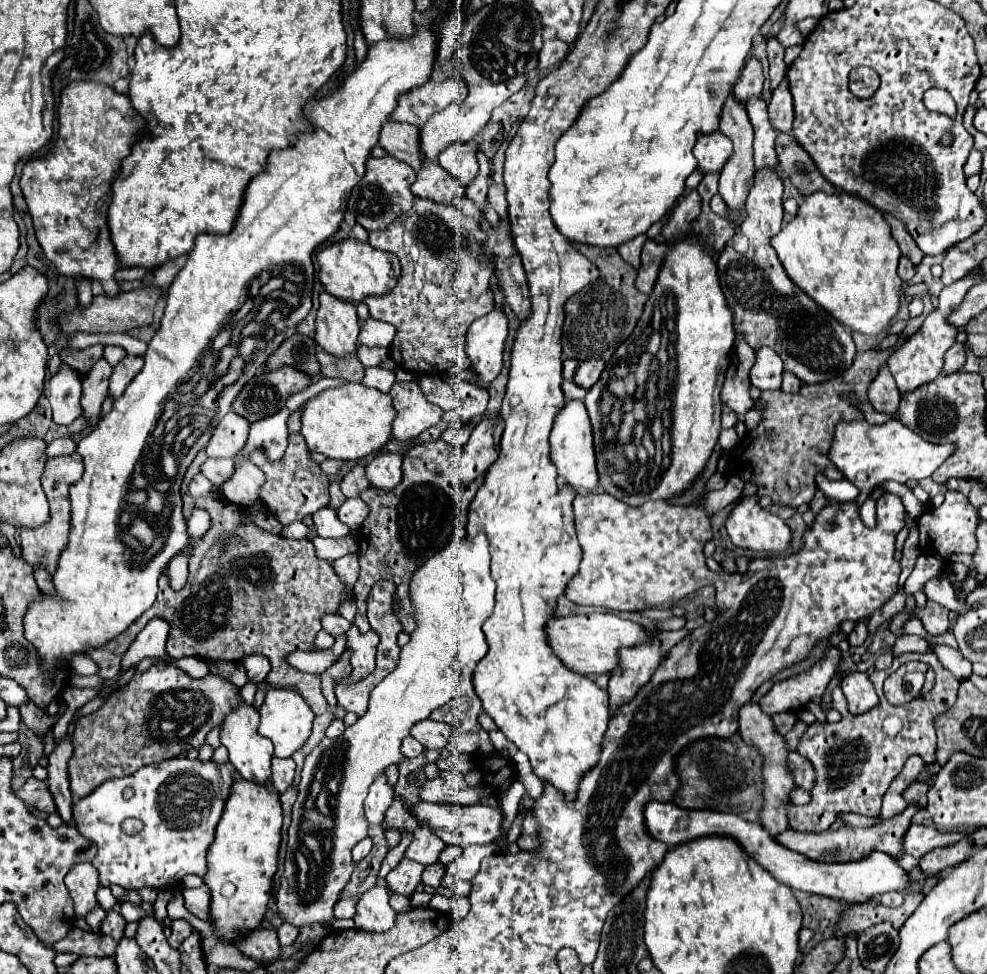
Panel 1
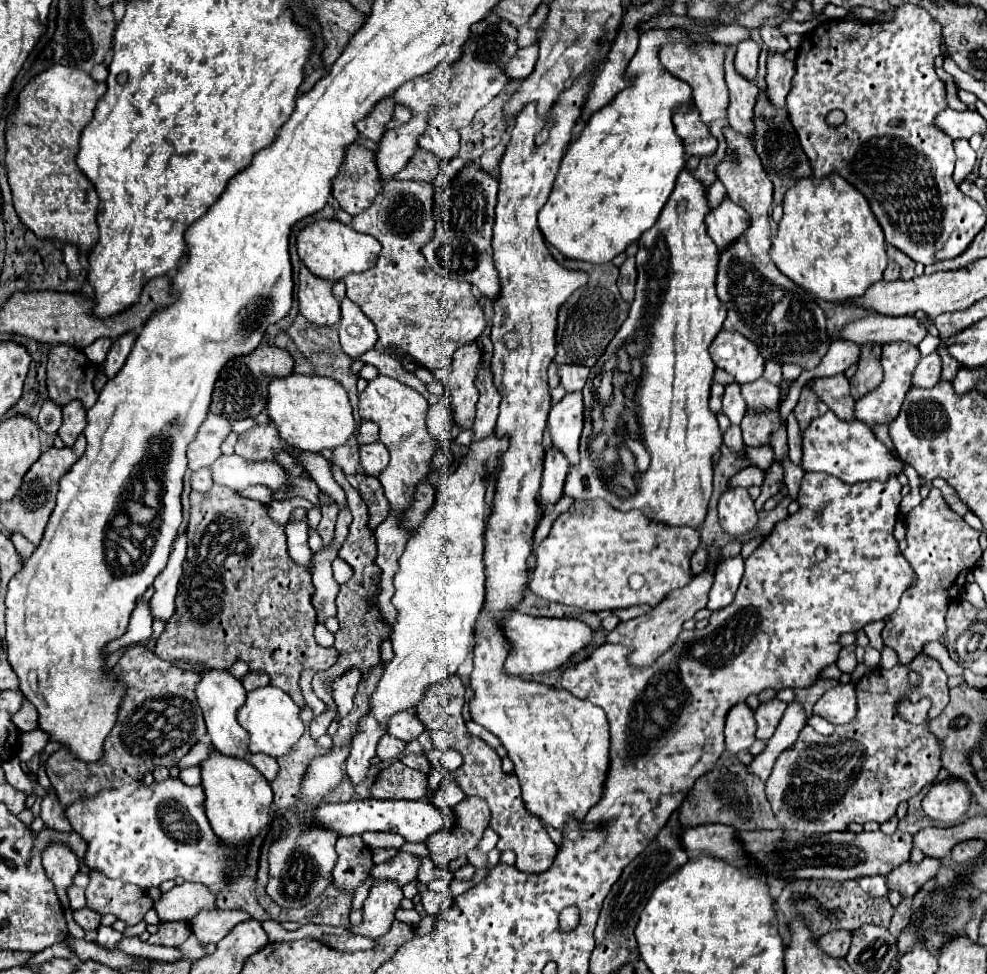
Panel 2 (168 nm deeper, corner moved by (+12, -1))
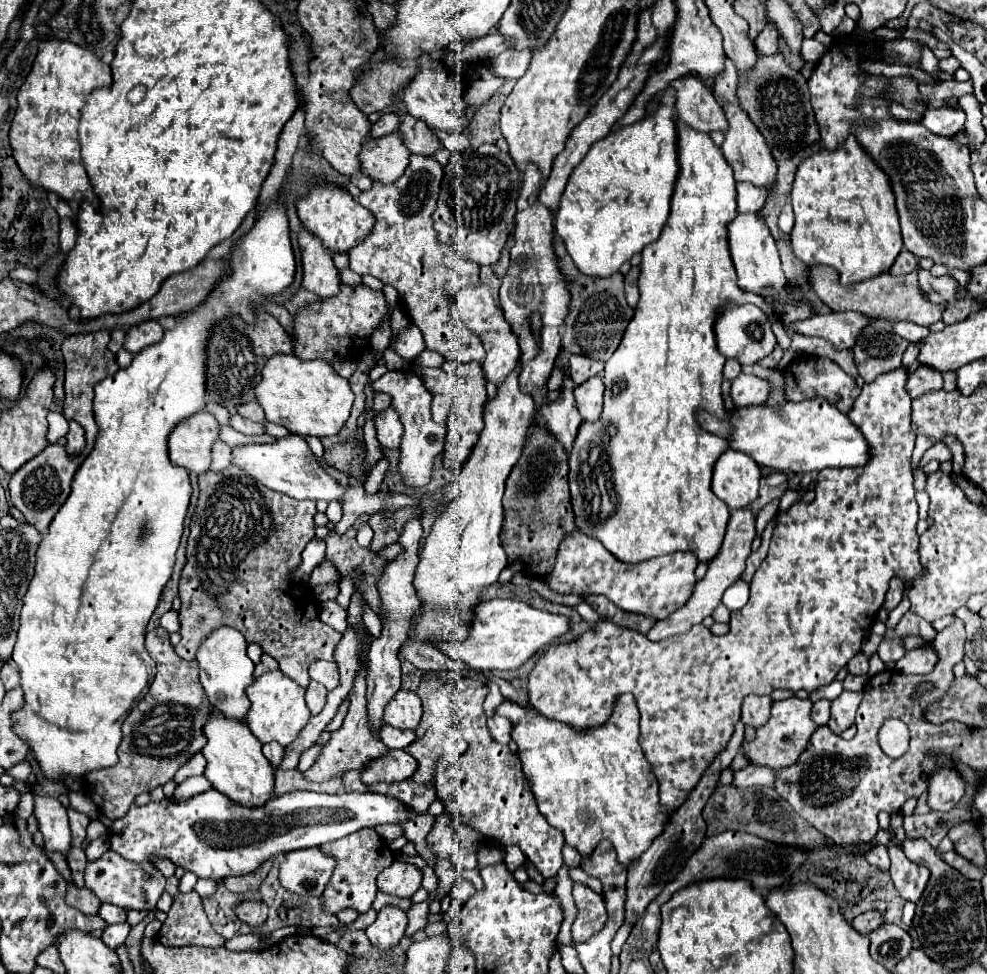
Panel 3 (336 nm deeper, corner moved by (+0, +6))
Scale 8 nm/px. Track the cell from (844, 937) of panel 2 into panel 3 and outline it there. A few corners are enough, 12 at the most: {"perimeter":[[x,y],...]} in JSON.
{"perimeter":[[867,910],[851,922],[857,932],[869,934],[885,924],[881,912]]}

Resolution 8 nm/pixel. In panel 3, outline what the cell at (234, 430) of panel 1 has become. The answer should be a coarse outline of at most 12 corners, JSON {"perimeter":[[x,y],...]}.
{"perimeter":[[205,410],[167,438],[171,462],[207,472],[219,422]]}

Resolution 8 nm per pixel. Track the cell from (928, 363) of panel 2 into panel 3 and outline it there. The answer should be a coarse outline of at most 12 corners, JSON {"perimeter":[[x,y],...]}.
{"perimeter":[[919,366],[907,380],[911,400],[943,388],[937,370]]}

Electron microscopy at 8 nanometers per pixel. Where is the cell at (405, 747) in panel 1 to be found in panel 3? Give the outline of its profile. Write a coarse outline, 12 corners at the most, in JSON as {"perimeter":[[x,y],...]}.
{"perimeter":[[381,728],[387,748],[405,748],[415,740],[413,730]]}

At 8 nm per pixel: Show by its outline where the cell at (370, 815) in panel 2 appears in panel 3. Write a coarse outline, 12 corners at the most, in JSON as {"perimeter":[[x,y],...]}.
{"perimeter":[[217,790],[131,806],[109,828],[133,862],[199,878],[257,870],[413,814],[383,794]]}

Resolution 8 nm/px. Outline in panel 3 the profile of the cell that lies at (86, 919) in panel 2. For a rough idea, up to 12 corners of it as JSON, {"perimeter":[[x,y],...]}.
{"perimeter":[[67,884],[65,902],[83,914],[97,914],[99,898],[89,888]]}

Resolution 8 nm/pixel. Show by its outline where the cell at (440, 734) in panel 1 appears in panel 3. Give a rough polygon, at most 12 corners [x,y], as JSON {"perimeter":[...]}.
{"perimeter":[[399,690],[385,706],[385,724],[415,730],[421,700]]}

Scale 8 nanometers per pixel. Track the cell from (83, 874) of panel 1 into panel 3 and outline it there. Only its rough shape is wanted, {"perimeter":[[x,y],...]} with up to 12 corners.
{"perimeter":[[33,794],[33,816],[45,848],[67,854],[71,830],[65,806]]}

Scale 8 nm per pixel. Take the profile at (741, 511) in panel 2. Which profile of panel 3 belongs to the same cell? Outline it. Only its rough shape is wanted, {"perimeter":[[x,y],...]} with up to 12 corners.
{"perimeter":[[727,448],[713,466],[713,492],[729,506],[757,500],[761,468]]}

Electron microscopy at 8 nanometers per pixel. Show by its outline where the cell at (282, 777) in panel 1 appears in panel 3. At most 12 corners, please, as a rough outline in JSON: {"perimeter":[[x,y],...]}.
{"perimeter":[[277,742],[263,746],[265,758],[277,768],[285,748]]}

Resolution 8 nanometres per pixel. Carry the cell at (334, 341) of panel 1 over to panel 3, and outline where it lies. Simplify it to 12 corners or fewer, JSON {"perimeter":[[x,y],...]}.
{"perimeter":[[299,230],[303,288],[321,298],[339,292],[331,254],[309,230]]}

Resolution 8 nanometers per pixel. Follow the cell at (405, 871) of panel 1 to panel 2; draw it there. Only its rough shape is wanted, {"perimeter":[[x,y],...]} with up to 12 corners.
{"perimeter":[[393,881],[373,885],[363,925],[347,930],[371,939],[387,933],[401,899]]}

